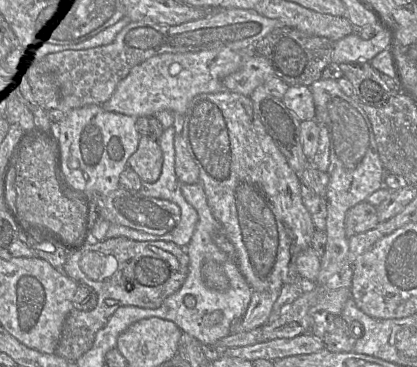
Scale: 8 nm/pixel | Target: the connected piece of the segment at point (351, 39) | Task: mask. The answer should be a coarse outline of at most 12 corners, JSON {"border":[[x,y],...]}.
{"border":[[381,29],[364,40],[357,31],[334,43],[335,64],[371,60],[388,49]]}

